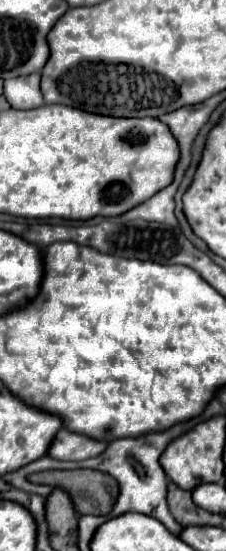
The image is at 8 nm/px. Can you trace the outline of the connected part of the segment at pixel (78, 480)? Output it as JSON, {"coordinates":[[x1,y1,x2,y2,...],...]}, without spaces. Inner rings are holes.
{"coordinates":[[97,469,43,471,37,473,33,481,65,489,71,495,79,515,107,515,119,495,117,481]]}

